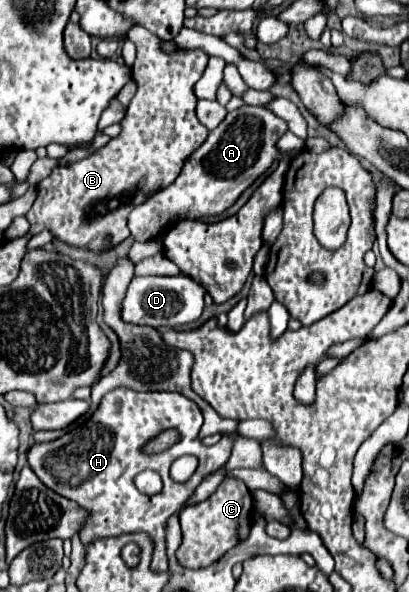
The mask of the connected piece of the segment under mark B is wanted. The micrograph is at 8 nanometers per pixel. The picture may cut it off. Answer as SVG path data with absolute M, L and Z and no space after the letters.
M141 26L131 28L127 38L136 46L137 57L131 67L131 77L137 84L137 92L131 104L127 106L125 118L121 120L121 134L107 142L107 146L97 150L93 156L67 166L57 166L49 178L37 184L39 194L33 208L29 210L31 230L51 230L57 240L93 252L113 248L129 236L129 212L141 202L145 202L149 194L167 188L179 176L183 160L189 154L193 154L193 150L201 146L201 142L205 142L209 134L209 130L205 130L205 126L201 126L201 122L195 116L197 98L193 94L193 86L201 78L209 56L203 50L189 50L185 54L165 54L159 48L159 38L155 38L149 30Z

